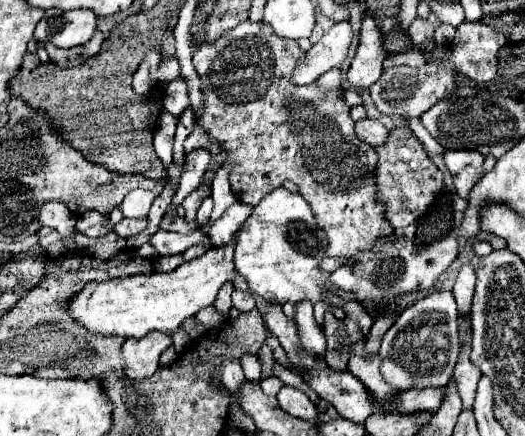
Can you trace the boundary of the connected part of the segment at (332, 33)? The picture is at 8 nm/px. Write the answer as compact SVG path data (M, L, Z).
M338 21L324 33L322 41L318 41L308 53L304 63L294 69L290 81L296 85L310 85L320 75L330 71L332 67L340 67L348 55L352 43L352 27L348 21Z

